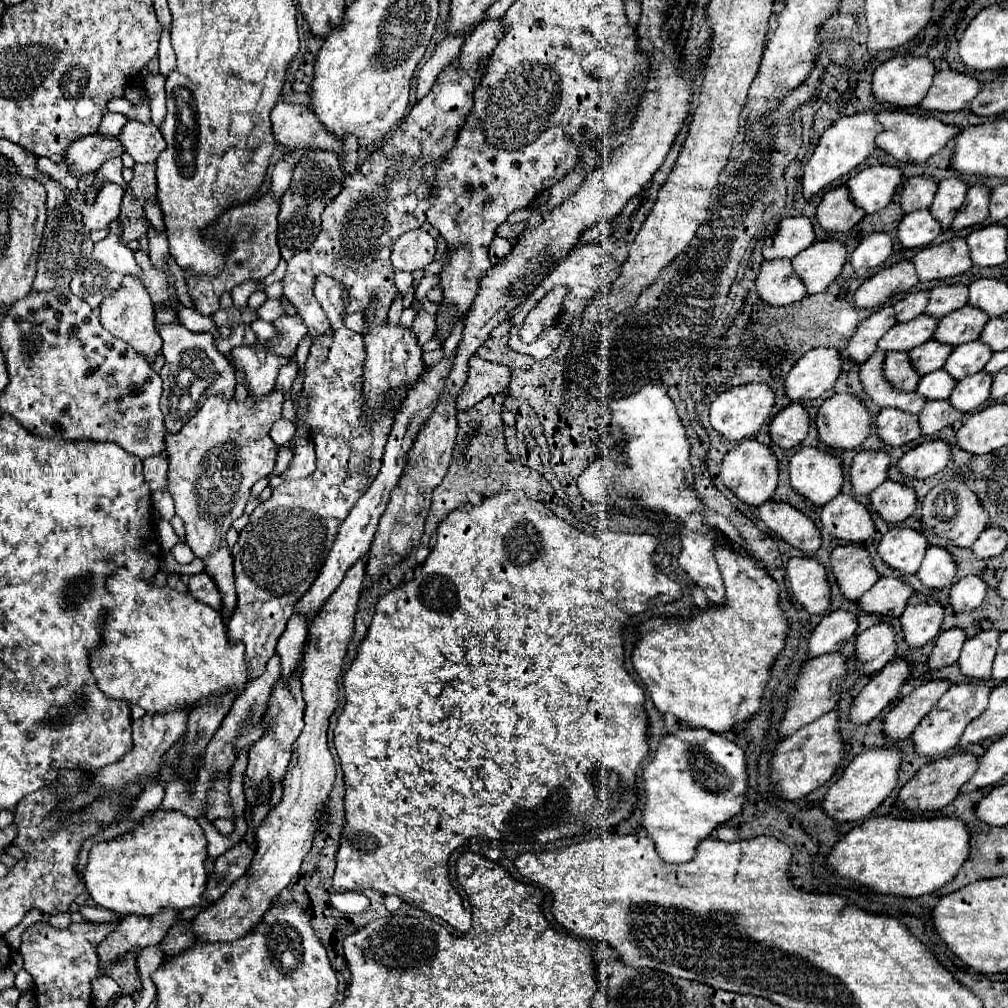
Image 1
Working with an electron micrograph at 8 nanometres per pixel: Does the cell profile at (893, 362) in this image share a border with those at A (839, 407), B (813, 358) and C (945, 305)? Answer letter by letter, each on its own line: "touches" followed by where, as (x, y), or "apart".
A: apart
B: apart
C: apart

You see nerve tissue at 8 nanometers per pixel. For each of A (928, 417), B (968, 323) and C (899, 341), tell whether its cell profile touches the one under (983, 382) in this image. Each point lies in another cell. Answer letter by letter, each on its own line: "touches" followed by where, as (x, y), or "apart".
A: touches (956, 408)
B: apart
C: apart

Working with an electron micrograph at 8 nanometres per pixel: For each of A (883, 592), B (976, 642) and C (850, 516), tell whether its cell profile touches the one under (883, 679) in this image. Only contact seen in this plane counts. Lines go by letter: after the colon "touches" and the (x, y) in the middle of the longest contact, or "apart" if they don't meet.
A: apart
B: apart
C: apart

